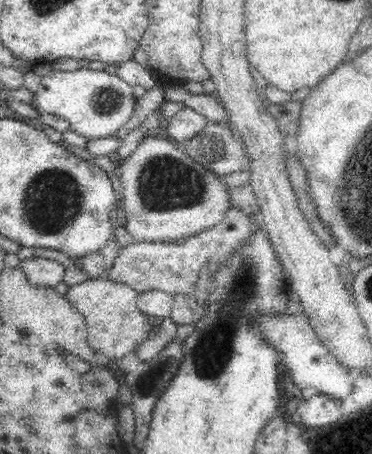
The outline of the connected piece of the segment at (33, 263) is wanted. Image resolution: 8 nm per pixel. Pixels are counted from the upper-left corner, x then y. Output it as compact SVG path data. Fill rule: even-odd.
M30 256L21 261L19 267L29 284L35 288L54 289L63 281L64 266L53 260Z

